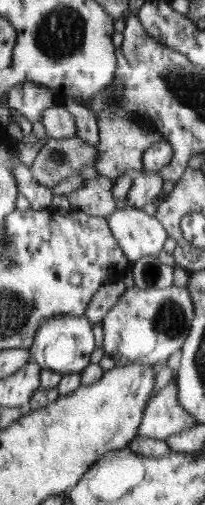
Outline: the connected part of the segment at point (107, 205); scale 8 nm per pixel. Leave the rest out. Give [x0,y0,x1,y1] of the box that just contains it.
[66,176,117,217]

